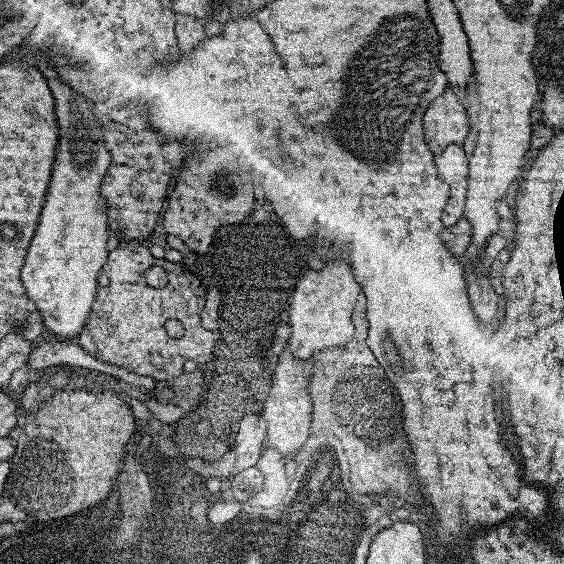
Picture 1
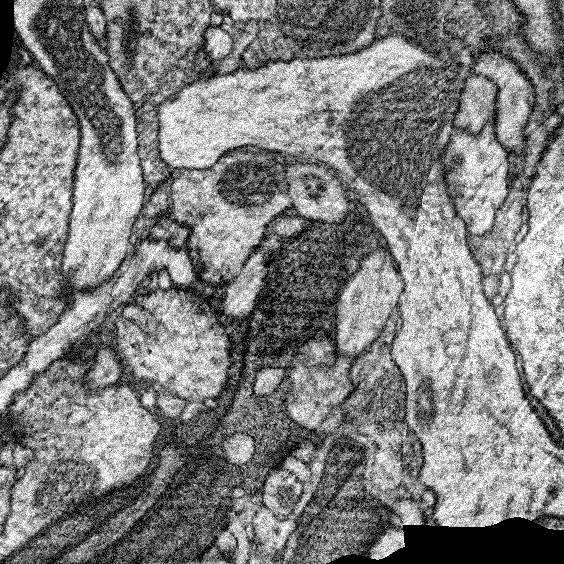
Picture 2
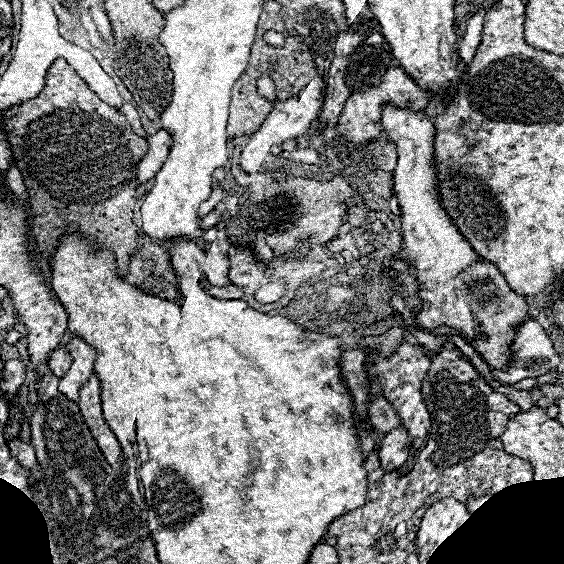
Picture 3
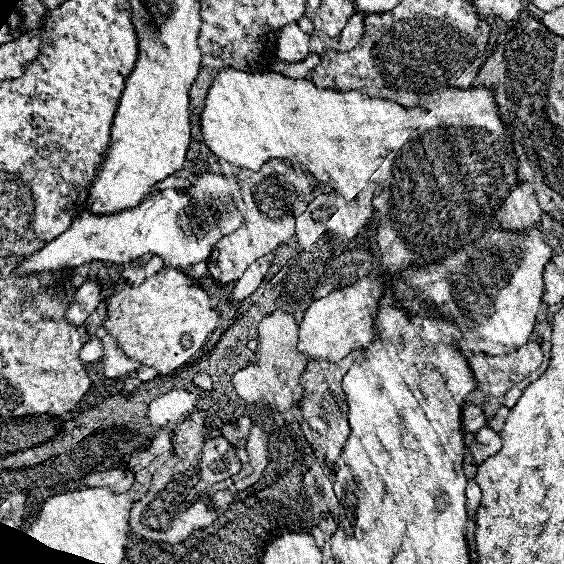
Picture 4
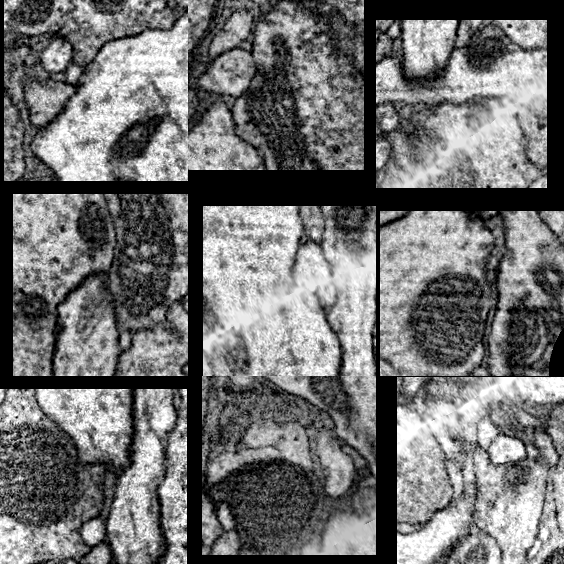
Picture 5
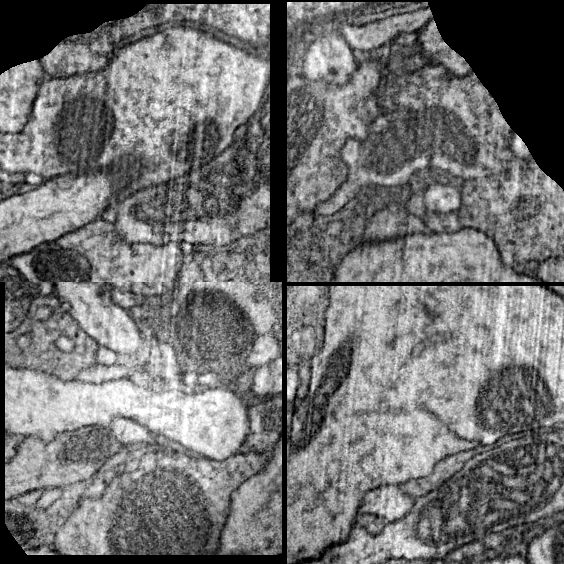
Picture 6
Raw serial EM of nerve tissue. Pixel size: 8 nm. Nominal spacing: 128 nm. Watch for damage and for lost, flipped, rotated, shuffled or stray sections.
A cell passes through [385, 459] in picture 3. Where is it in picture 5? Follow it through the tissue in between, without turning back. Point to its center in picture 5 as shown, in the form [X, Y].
[59, 55]

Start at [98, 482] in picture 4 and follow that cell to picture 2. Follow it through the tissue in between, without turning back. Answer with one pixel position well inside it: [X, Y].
[226, 542]

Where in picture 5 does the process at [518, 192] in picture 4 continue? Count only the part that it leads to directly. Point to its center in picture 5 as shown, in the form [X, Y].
[310, 212]

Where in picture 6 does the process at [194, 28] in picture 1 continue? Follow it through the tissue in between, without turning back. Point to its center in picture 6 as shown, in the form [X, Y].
[392, 222]

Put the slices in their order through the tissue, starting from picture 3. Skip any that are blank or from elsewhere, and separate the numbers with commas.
3, 6, 5, 1, 2, 4

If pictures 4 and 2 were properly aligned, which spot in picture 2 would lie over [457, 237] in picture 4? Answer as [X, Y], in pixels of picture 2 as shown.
[420, 166]

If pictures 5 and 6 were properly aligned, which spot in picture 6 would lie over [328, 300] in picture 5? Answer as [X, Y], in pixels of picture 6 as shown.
[363, 527]

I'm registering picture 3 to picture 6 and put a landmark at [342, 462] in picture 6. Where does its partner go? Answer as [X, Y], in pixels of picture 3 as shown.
[125, 337]

